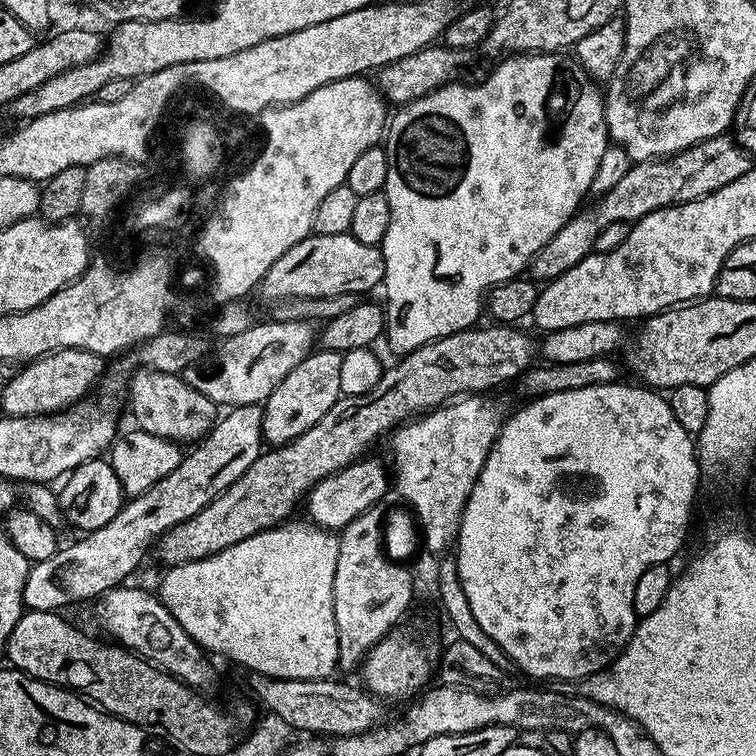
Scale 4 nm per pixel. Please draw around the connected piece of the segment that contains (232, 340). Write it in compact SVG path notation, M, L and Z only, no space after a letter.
M271 319L269 323L256 322L248 330L227 337L221 343L224 345L220 348L220 361L213 372L203 376L196 366L189 366L182 373L184 379L191 388L206 394L206 398L210 398L217 406L237 408L243 404L263 405L278 386L278 382L282 382L282 378L286 378L286 374L290 374L290 370L294 370L294 366L298 366L298 362L302 362L302 358L306 358L313 351L318 340L313 321Z

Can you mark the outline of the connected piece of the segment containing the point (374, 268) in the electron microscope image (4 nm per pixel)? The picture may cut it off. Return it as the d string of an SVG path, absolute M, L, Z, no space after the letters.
M347 232L318 236L310 234L302 242L290 246L258 285L271 302L291 299L320 299L350 294L368 294L371 288L379 289L384 282L384 253L377 245L358 242Z

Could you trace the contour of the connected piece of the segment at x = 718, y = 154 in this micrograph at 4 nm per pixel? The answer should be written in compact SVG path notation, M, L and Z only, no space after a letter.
M728 134L715 136L713 140L703 140L701 144L690 146L674 156L633 163L626 178L621 178L614 190L599 197L593 208L585 207L577 212L570 222L566 222L566 226L562 226L562 230L558 230L558 234L554 234L554 238L550 238L550 242L546 242L546 246L542 246L542 250L538 250L530 265L531 279L547 282L578 266L582 258L592 255L598 234L602 234L606 226L614 226L614 222L631 225L659 208L706 198L706 194L714 194L714 190L730 186L734 178L742 178L742 174L746 174L753 166L753 157Z

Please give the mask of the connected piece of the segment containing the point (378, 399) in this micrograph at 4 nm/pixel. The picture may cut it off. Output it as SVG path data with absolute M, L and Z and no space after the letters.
M493 323L493 328L480 328L473 326L462 330L458 334L450 334L441 340L435 340L429 344L423 344L406 356L401 356L395 362L396 365L385 367L382 378L374 390L357 396L341 396L326 414L306 434L294 438L288 444L269 447L261 451L260 457L253 462L250 470L238 478L238 482L231 484L221 496L214 498L194 518L174 526L165 532L158 541L158 549L164 555L165 565L185 564L201 560L207 556L218 554L254 534L264 532L268 528L275 528L289 519L288 516L296 507L301 507L302 501L311 492L316 484L322 482L327 476L333 476L336 472L356 463L365 455L364 452L371 444L376 444L380 439L387 437L396 431L402 424L415 420L417 416L423 416L426 412L432 412L436 408L442 408L445 404L463 398L469 394L488 394L499 384L508 384L519 381L520 377L533 367L537 359L538 348L524 332L519 332L519 327L509 326L504 323Z

